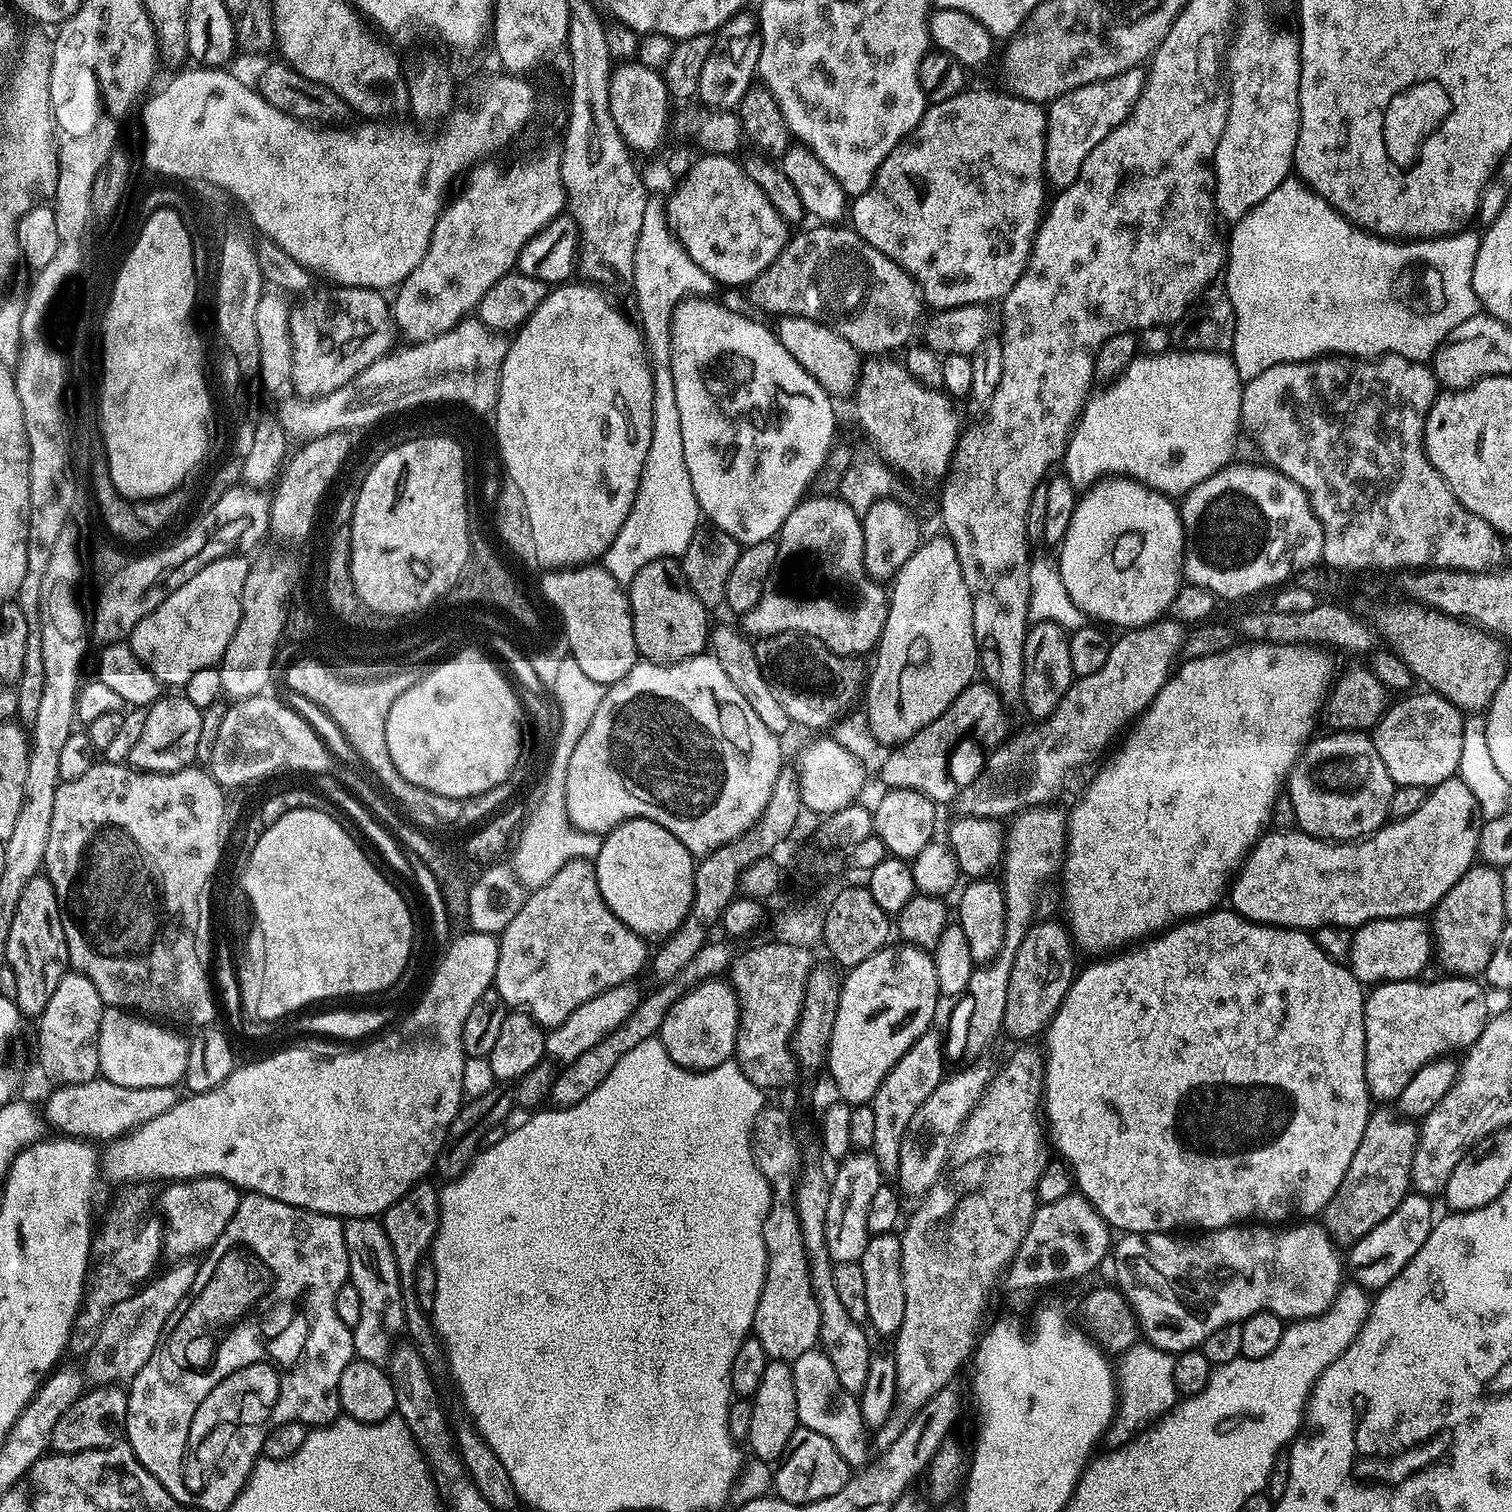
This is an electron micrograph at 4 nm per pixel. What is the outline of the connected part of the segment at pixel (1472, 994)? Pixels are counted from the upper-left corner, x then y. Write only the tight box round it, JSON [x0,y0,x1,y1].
[1364,978,1490,1102]

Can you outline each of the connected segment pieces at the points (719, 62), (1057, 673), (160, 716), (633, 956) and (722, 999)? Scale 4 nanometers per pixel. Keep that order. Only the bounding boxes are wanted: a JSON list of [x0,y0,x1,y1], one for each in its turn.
[[698,11,760,110],[1020,620,1074,722],[127,694,202,772],[494,859,650,1030],[658,978,740,1072]]

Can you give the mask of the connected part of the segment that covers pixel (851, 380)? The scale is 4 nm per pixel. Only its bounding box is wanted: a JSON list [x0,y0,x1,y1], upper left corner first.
[774,316,862,397]

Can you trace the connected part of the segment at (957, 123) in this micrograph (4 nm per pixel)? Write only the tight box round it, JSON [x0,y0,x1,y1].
[850,88,1048,309]

